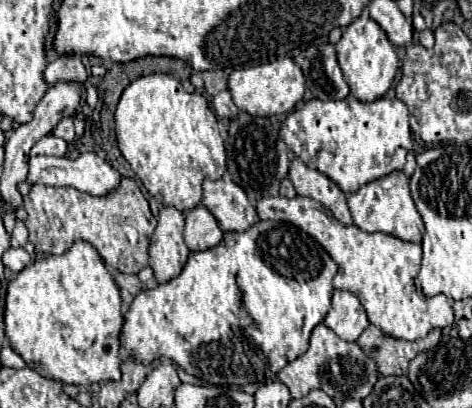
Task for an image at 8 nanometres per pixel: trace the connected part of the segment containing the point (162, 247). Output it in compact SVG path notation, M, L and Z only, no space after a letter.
M163 208L149 246L149 266L159 284L179 276L189 248L183 239L185 216L177 208Z

